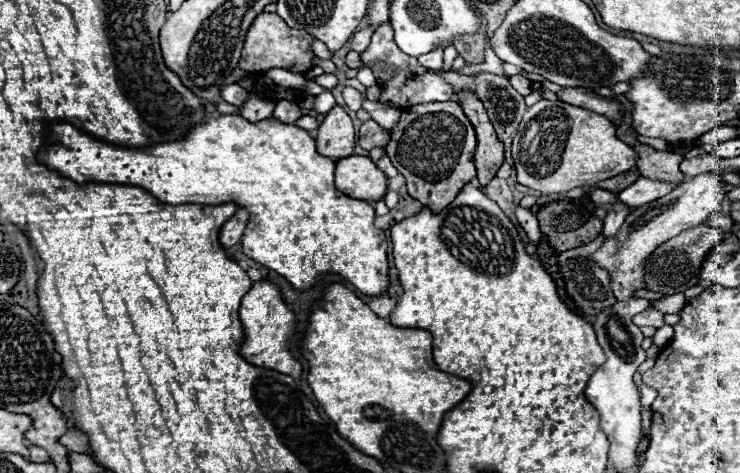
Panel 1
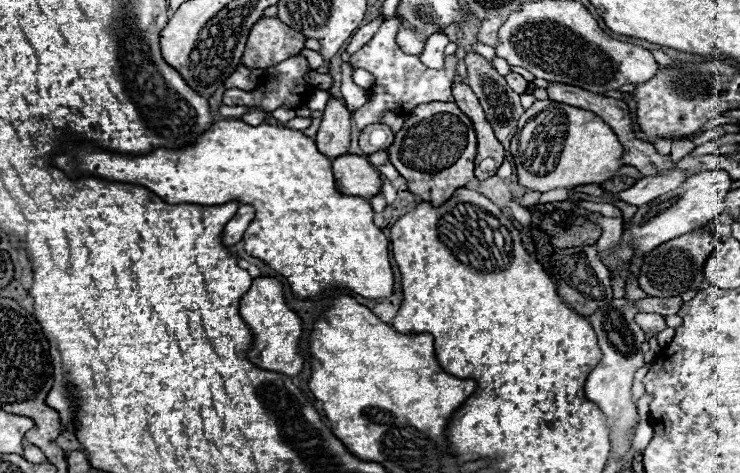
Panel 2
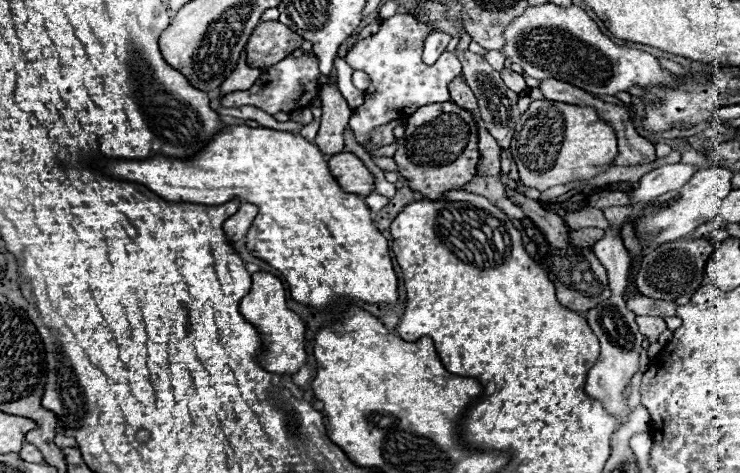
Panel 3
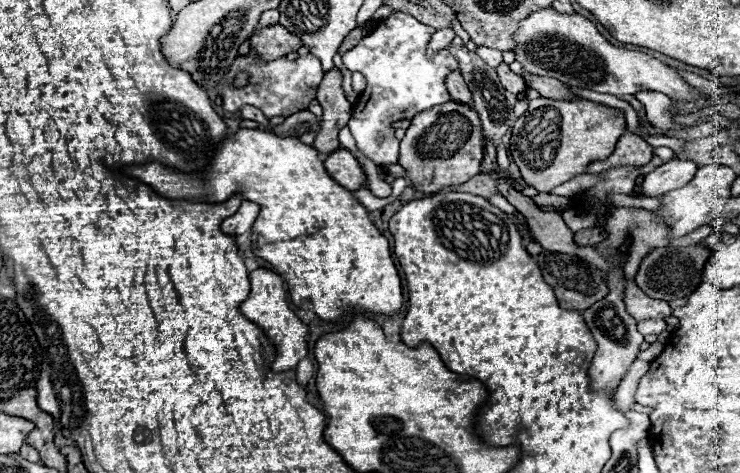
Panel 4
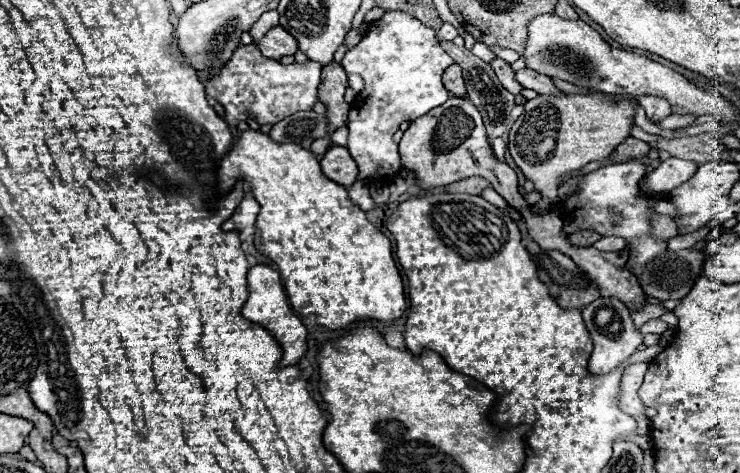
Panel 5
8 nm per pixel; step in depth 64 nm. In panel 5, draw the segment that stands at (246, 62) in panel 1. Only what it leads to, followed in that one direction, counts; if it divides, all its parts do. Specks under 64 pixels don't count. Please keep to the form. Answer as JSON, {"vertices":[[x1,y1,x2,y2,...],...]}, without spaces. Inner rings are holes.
{"vertices":[[274,26,266,32,266,36,256,42,256,48,266,56,266,58,274,58,280,60,282,56,290,56,296,54,298,50,298,42,296,38,292,38,292,34,288,34,282,26]]}

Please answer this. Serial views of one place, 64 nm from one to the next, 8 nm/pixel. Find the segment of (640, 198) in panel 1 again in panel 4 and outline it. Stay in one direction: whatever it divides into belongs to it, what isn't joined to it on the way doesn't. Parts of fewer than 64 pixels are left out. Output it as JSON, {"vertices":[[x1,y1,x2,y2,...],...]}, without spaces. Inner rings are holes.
{"vertices":[[674,158,644,176,642,186,640,186,640,196,660,198,668,190,676,190,684,186,684,182,692,180,692,174,696,174,696,170,698,170,698,164,690,160]]}

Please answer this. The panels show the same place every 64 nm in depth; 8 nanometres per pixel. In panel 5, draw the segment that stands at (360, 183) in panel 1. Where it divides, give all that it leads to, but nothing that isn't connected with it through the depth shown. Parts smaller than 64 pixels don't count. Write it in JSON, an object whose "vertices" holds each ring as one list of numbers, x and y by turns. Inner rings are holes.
{"vertices":[[332,146,324,154,320,164,322,164,322,172,330,180,334,180,346,188,350,188,352,184,358,182,358,166,344,146]]}

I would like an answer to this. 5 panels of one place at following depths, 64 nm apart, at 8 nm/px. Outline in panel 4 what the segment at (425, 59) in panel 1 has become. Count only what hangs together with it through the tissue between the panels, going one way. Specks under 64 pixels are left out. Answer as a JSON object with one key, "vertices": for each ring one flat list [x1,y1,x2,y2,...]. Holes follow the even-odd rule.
{"vertices":[[444,28,444,30,436,30,436,34,430,38,430,44,428,44,428,56,436,54,436,50,444,50,450,46,454,38,454,30,450,28]]}

